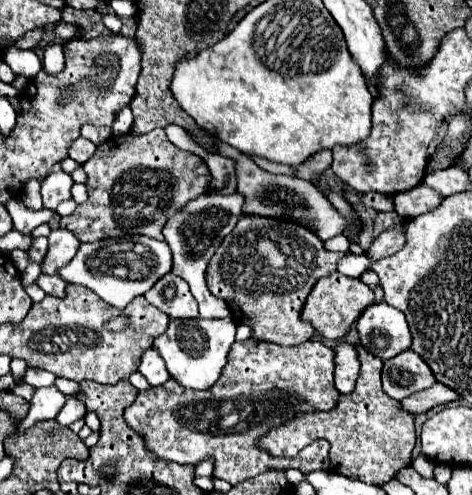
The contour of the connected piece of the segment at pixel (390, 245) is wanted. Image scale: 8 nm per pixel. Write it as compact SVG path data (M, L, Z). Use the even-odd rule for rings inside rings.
M396 224L392 230L386 230L382 232L374 242L372 246L366 250L366 256L370 260L380 260L384 256L392 256L396 254L402 246L404 246L404 234L400 234L402 230L402 224Z

